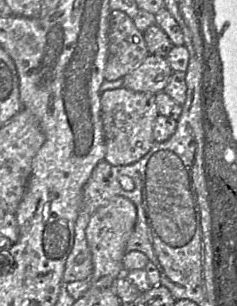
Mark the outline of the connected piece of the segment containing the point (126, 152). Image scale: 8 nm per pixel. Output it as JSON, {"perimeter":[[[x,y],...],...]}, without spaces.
{"perimeter":[[[122,86],[101,92],[100,102],[105,160],[113,166],[125,166],[139,161],[155,142],[153,126],[159,115],[155,94],[136,92]]]}

